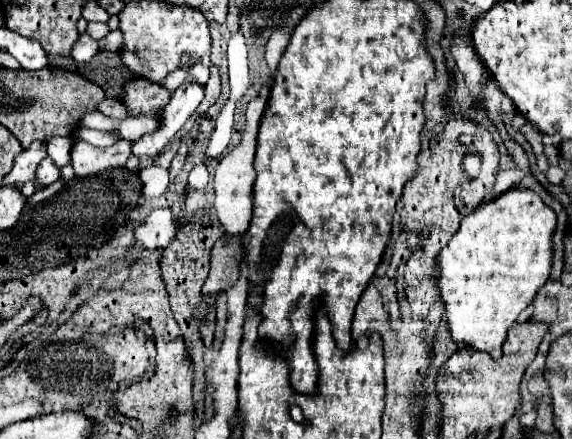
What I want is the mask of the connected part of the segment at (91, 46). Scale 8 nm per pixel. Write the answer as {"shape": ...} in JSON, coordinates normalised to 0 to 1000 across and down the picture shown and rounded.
{"shape":[[[147,75],[138,80],[124,116],[124,125],[131,139],[152,144],[173,116],[171,96],[161,89],[152,75]]]}

